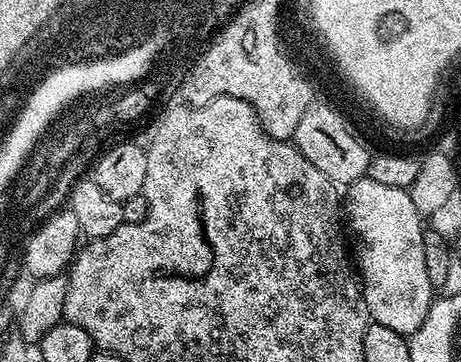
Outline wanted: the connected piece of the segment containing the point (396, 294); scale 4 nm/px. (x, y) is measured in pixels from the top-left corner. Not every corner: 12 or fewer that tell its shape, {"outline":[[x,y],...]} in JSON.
{"outline":[[347,186],[368,316],[411,335],[434,300],[409,190]]}

